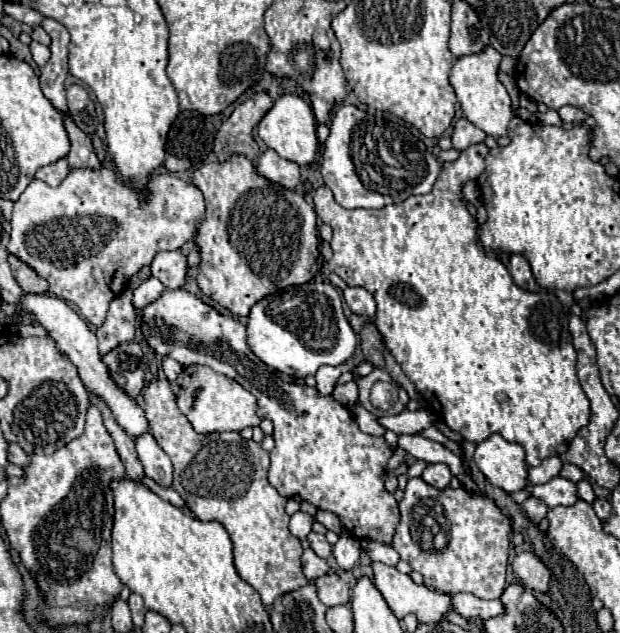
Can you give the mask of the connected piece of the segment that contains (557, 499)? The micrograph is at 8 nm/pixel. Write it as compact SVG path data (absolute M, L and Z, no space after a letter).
M552 478L550 482L546 484L526 484L524 486L524 492L534 496L534 498L540 498L548 508L554 508L554 506L572 506L578 496L576 496L576 484L566 480L566 478Z

